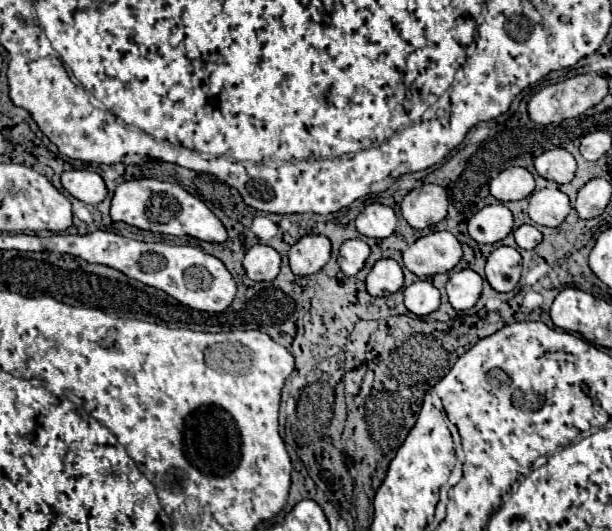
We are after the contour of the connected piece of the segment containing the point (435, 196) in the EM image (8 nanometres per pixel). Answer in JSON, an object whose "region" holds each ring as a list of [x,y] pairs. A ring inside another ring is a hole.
{"region":[[[424,184],[424,186],[408,192],[404,196],[400,208],[402,208],[404,220],[412,228],[424,230],[446,218],[448,194],[438,184]]]}

